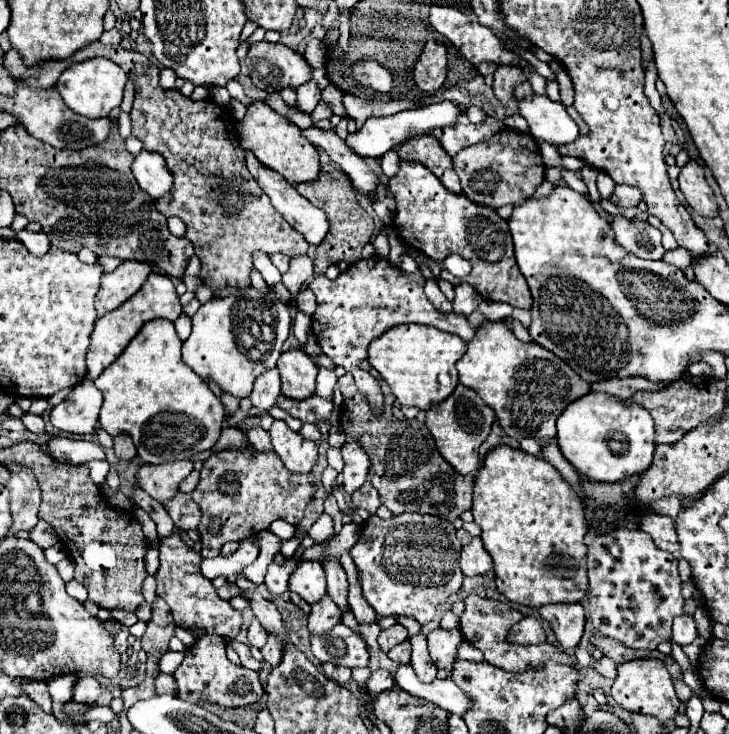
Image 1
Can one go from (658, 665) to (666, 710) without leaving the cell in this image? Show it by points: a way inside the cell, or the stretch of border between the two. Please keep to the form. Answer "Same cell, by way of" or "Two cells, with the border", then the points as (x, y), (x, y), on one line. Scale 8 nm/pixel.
Same cell, by way of (663, 702)

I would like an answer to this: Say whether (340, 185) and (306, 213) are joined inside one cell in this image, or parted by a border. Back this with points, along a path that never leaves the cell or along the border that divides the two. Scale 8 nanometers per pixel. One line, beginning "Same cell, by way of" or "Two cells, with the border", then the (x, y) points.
Two cells, with the border (295, 185), (296, 190), (306, 200), (320, 207), (327, 214), (329, 230), (322, 243), (317, 245)

